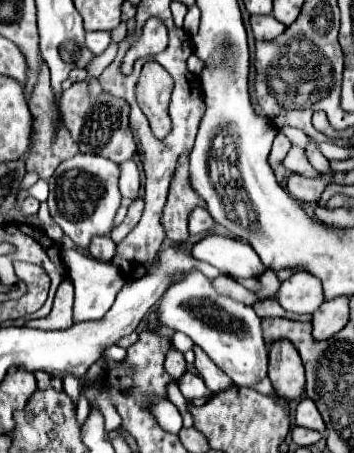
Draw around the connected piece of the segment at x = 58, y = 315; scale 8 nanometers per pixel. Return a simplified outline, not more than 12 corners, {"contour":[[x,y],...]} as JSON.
{"contour":[[73,283],[57,289],[51,313],[31,319],[31,329],[69,329],[73,325]]}

